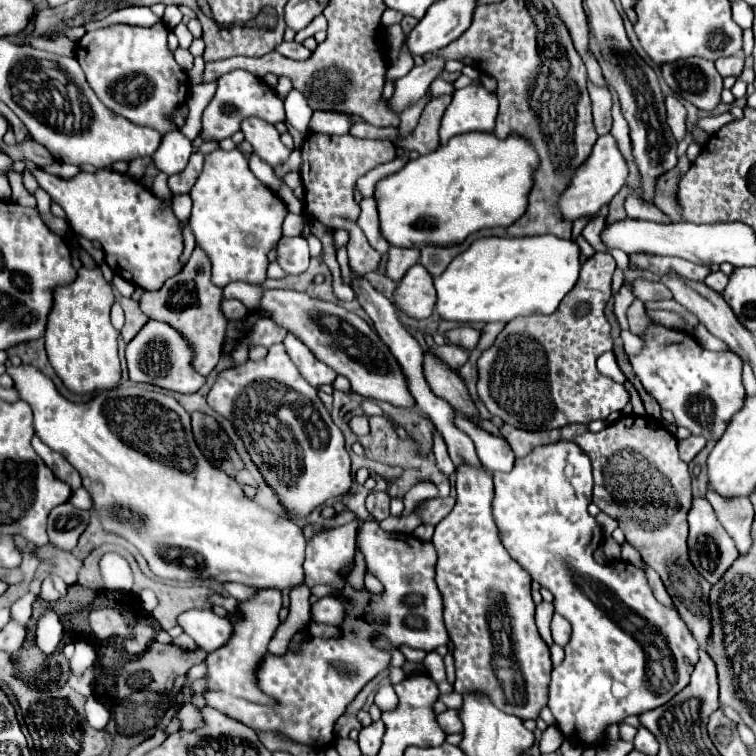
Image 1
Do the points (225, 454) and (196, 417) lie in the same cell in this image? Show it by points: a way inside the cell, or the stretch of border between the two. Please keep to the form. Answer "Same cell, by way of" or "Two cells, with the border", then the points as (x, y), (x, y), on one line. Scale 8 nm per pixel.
Same cell, by way of (209, 439)

